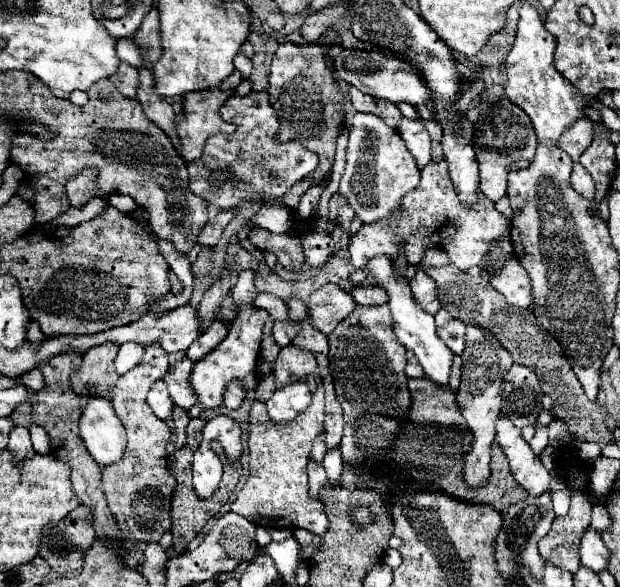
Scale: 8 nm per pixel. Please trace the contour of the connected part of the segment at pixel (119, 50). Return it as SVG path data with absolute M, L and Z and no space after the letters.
M131 38L117 39L116 53L120 60L125 61L133 67L140 67L143 60Z

